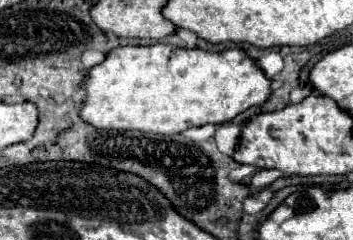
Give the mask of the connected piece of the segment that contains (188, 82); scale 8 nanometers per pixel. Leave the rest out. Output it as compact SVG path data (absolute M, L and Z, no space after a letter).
M172 44L154 46L122 46L106 54L104 62L88 70L84 84L86 98L80 108L80 118L96 128L112 130L140 130L162 136L178 134L192 126L224 124L250 106L260 106L270 96L270 78L254 64L254 60L240 48L222 52L208 52L202 48L176 48Z

